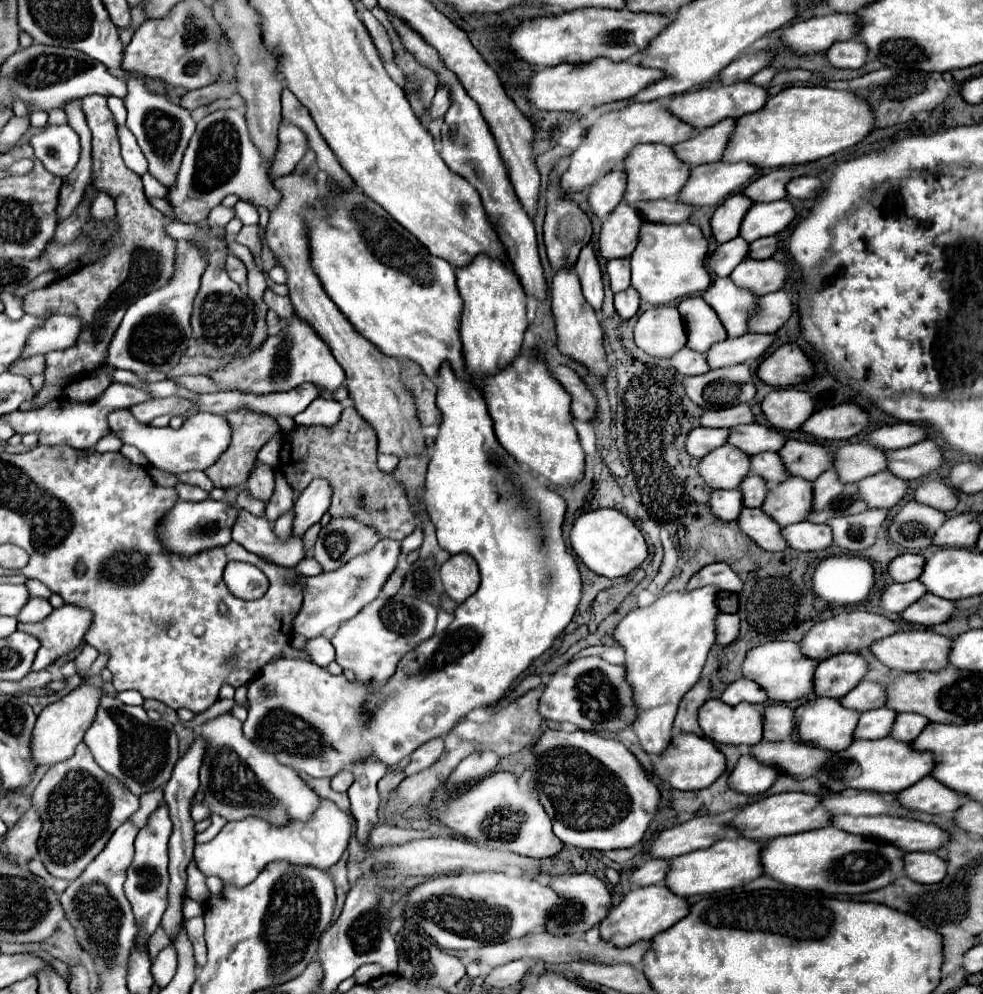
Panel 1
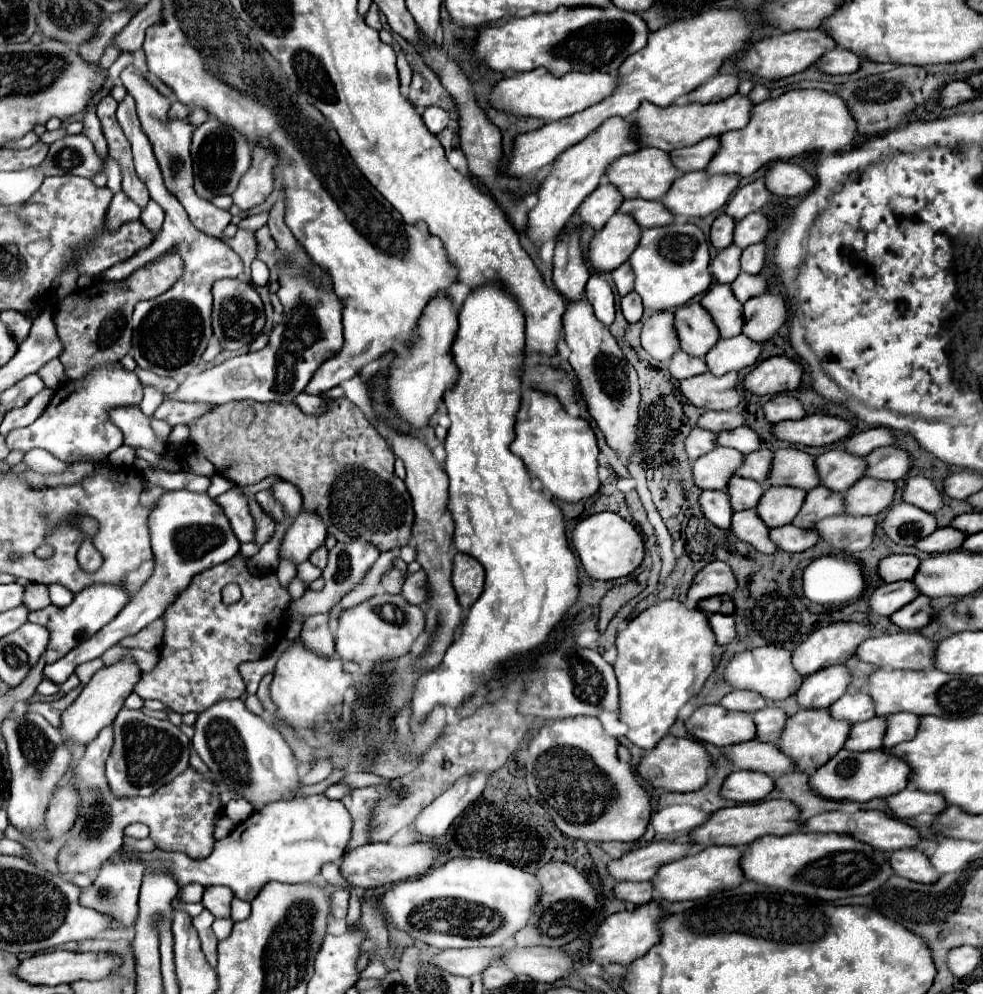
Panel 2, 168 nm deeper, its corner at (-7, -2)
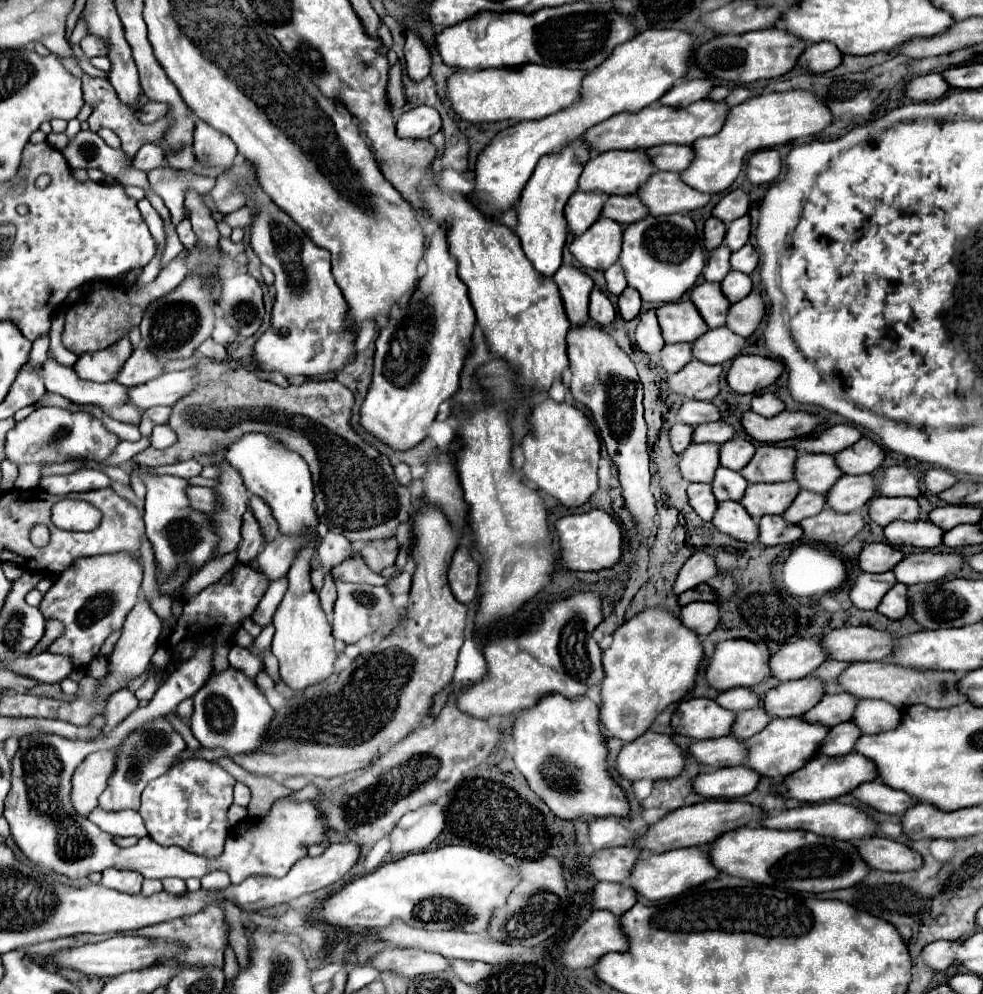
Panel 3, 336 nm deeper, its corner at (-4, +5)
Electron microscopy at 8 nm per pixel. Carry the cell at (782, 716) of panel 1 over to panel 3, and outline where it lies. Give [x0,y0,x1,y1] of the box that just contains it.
[732,708,770,740]

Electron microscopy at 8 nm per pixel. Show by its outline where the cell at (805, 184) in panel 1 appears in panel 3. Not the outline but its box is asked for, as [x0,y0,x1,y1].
[748,148,782,184]

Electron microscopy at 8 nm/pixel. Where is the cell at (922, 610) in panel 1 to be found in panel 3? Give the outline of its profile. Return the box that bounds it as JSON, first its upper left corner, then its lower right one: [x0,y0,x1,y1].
[878,584,910,620]

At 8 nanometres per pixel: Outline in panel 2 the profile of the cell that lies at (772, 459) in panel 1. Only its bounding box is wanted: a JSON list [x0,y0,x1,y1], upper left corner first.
[735,447,773,483]

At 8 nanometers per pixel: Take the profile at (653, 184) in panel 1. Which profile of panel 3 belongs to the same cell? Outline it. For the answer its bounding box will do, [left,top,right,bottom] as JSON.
[580,148,656,194]

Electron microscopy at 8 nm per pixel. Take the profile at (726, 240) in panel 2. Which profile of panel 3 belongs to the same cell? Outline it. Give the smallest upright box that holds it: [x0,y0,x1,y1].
[704,218,726,250]

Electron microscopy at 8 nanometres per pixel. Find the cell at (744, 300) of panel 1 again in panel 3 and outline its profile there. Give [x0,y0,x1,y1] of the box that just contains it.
[690,280,730,328]

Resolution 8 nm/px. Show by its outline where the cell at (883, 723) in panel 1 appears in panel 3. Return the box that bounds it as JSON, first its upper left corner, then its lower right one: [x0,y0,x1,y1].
[820,722,860,756]

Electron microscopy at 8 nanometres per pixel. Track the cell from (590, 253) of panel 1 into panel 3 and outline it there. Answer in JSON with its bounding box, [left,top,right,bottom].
[590,286,616,326]

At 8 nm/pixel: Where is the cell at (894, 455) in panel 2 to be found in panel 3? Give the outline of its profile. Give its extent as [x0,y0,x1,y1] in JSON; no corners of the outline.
[836,438,884,474]

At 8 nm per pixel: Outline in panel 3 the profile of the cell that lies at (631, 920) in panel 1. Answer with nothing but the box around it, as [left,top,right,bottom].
[562,910,628,970]

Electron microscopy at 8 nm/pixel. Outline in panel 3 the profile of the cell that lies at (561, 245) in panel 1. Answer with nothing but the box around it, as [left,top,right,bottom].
[554,264,594,324]

